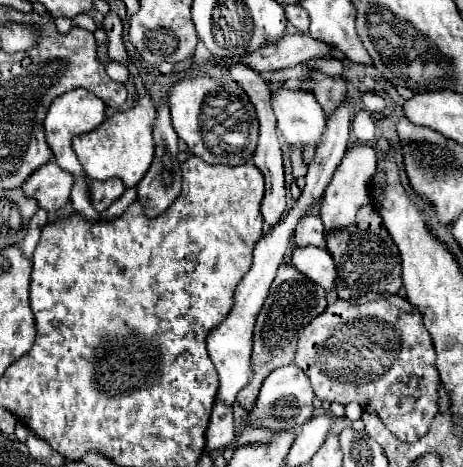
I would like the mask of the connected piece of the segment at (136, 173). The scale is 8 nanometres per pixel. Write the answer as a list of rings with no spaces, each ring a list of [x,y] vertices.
[[[135,76],[134,83],[140,93],[140,101],[136,107],[132,107],[128,111],[120,111],[120,113],[108,117],[98,129],[94,129],[90,133],[82,133],[72,139],[74,153],[78,155],[84,171],[90,179],[106,181],[110,177],[120,177],[126,187],[136,187],[152,163],[152,157],[154,157],[152,125],[154,125],[156,107],[150,101],[150,95],[146,93],[146,89],[142,87],[140,77]]]

